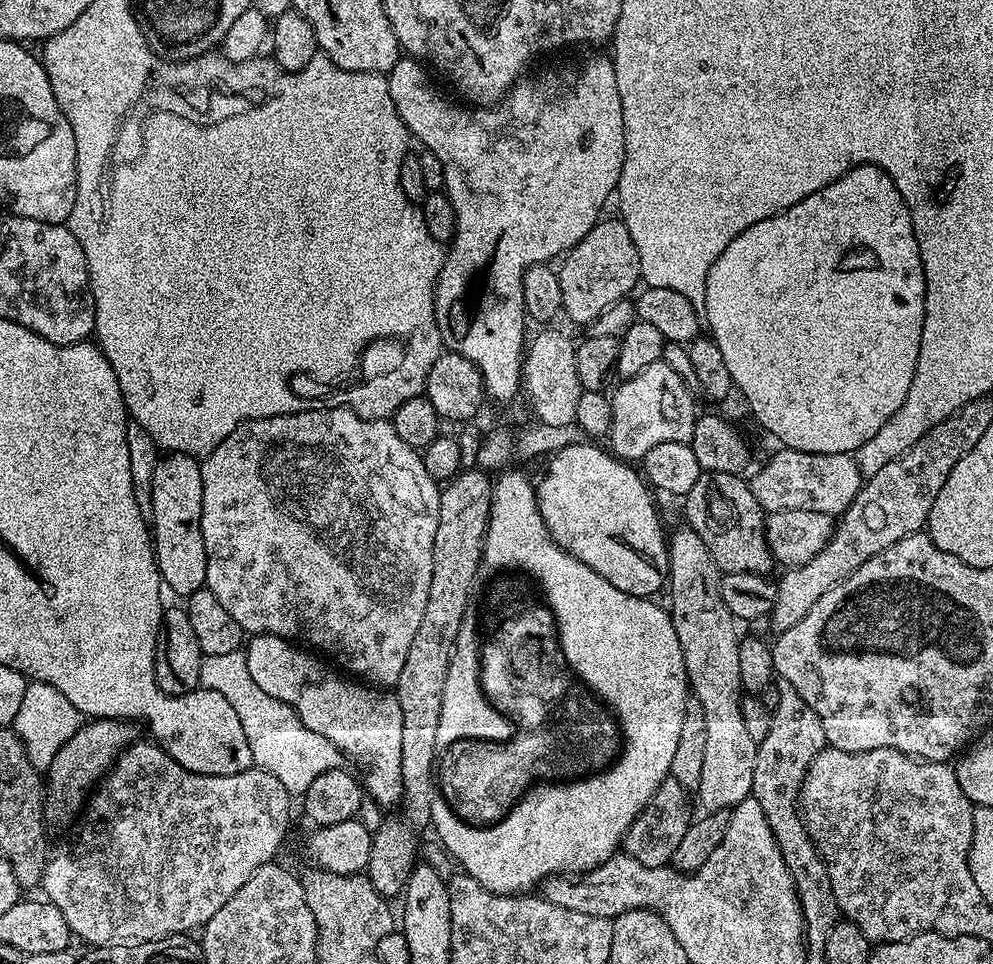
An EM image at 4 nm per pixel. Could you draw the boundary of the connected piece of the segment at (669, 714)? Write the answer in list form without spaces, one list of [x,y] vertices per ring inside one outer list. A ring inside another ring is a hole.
[[[505,470],[499,473],[498,479],[495,481],[492,489],[492,505],[490,506],[490,518],[488,519],[488,529],[484,535],[484,549],[482,550],[482,558],[480,559],[480,565],[478,566],[478,574],[476,575],[475,587],[479,589],[478,596],[482,599],[488,600],[485,604],[475,605],[474,616],[480,620],[484,620],[483,627],[486,630],[494,630],[494,628],[500,628],[500,626],[506,626],[508,622],[520,618],[522,614],[526,612],[534,612],[534,610],[542,610],[546,612],[550,618],[554,617],[554,644],[556,644],[556,652],[560,654],[562,658],[562,666],[564,666],[564,688],[560,692],[560,696],[554,700],[554,704],[550,706],[550,714],[546,714],[542,718],[542,722],[538,724],[532,724],[532,726],[526,726],[526,728],[520,728],[520,730],[514,730],[514,738],[520,734],[520,732],[550,732],[550,730],[556,730],[562,726],[564,722],[564,716],[566,716],[566,702],[568,702],[568,694],[570,690],[580,690],[586,698],[588,698],[588,706],[594,706],[598,710],[598,714],[602,712],[606,716],[606,720],[602,722],[608,722],[608,730],[612,732],[612,738],[614,738],[614,750],[610,754],[610,758],[596,766],[596,768],[584,768],[582,772],[574,772],[570,774],[570,770],[566,774],[552,774],[550,778],[558,778],[555,786],[546,786],[541,784],[538,791],[538,796],[546,796],[542,800],[542,806],[538,806],[538,810],[534,808],[534,796],[532,796],[532,812],[526,812],[526,810],[516,810],[512,812],[512,817],[508,820],[508,824],[500,824],[500,828],[496,828],[496,832],[472,832],[468,824],[464,824],[451,811],[447,804],[444,802],[438,802],[432,807],[432,820],[431,827],[436,828],[435,835],[438,837],[441,844],[448,849],[448,855],[452,857],[453,861],[457,865],[460,864],[463,871],[470,878],[474,878],[482,886],[486,886],[486,890],[490,890],[494,894],[502,894],[503,896],[519,896],[521,894],[528,894],[533,891],[532,888],[539,885],[541,882],[548,879],[550,876],[559,876],[561,874],[579,874],[581,872],[589,872],[592,868],[597,868],[602,862],[606,862],[611,856],[617,855],[618,849],[624,843],[624,835],[626,830],[630,830],[630,826],[634,822],[634,818],[642,809],[646,806],[646,802],[650,802],[650,798],[654,794],[654,790],[658,790],[658,786],[664,779],[670,774],[670,761],[674,759],[674,750],[678,746],[678,733],[682,730],[682,714],[686,710],[686,702],[690,695],[690,689],[688,687],[688,675],[686,674],[686,662],[682,658],[682,646],[678,646],[678,634],[674,634],[674,622],[667,607],[659,608],[655,603],[657,602],[652,598],[645,598],[643,596],[631,596],[626,594],[622,590],[618,590],[618,586],[610,586],[610,582],[606,582],[606,578],[602,578],[602,574],[594,574],[594,570],[590,570],[590,566],[586,566],[582,562],[578,562],[578,558],[574,558],[570,553],[563,552],[554,541],[552,541],[552,535],[548,533],[548,527],[542,522],[542,514],[538,510],[536,505],[536,489],[533,481],[528,481],[526,477],[520,472],[512,472],[513,470]],[[540,552],[550,552],[556,562],[560,564],[560,574],[566,574],[570,576],[570,580],[564,580],[560,578],[560,584],[558,584],[558,590],[564,592],[564,600],[558,598],[558,606],[552,604],[552,596],[548,596],[548,588],[544,588],[544,580],[540,580],[540,576],[536,576],[536,572],[532,572],[531,568],[538,568],[536,562],[538,562],[538,556]],[[508,554],[514,554],[518,556],[518,562],[526,560],[528,562],[528,568],[523,568],[520,564],[499,564],[496,568],[491,568],[491,564],[496,564],[498,560],[504,560]],[[564,628],[568,630],[568,640],[570,642],[570,654],[578,654],[578,658],[582,658],[582,668],[584,668],[583,674],[580,672],[580,668],[576,668],[576,664],[572,664],[572,660],[568,660],[568,648],[564,648]]]

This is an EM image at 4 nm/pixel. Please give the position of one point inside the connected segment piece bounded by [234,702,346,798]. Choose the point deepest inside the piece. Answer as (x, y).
(295, 754)

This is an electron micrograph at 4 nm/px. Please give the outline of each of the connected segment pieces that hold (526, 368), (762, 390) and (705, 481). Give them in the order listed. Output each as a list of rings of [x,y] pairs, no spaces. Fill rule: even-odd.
[[[544,326],[539,329],[536,337],[529,339],[522,361],[522,388],[528,391],[528,400],[532,403],[532,412],[537,421],[550,426],[566,426],[575,421],[575,411],[578,409],[578,400],[582,391],[578,382],[578,364],[576,362],[576,344],[564,332],[552,328],[556,326]]]
[[[859,164],[842,178],[830,182],[822,190],[810,194],[810,198],[802,198],[794,206],[766,218],[762,222],[754,222],[710,266],[706,278],[706,298],[704,299],[703,319],[711,340],[722,350],[722,358],[726,362],[726,370],[730,370],[730,378],[737,393],[744,395],[752,416],[786,448],[799,452],[814,454],[854,454],[894,414],[898,406],[906,402],[906,394],[910,394],[910,382],[914,382],[914,370],[918,366],[918,350],[922,342],[922,322],[924,321],[924,267],[918,250],[918,242],[914,238],[914,226],[910,222],[910,210],[898,194],[898,186],[878,166]]]
[[[701,471],[694,490],[682,500],[684,516],[688,519],[685,521],[706,542],[706,550],[710,550],[710,558],[714,558],[721,573],[753,572],[768,576],[774,561],[764,538],[766,513],[758,498],[754,498],[751,483],[744,478],[735,472]]]

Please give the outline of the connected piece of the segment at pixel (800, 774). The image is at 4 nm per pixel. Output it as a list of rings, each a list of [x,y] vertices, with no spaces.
[[[765,742],[756,750],[758,767],[754,770],[752,796],[762,806],[768,819],[770,830],[782,850],[782,858],[794,878],[796,893],[800,899],[800,908],[806,913],[806,940],[809,945],[819,945],[828,936],[830,927],[828,912],[837,911],[836,899],[830,886],[830,874],[820,852],[809,836],[804,818],[798,807],[800,787],[808,773],[808,767],[819,754],[821,745],[817,744],[772,744]]]

